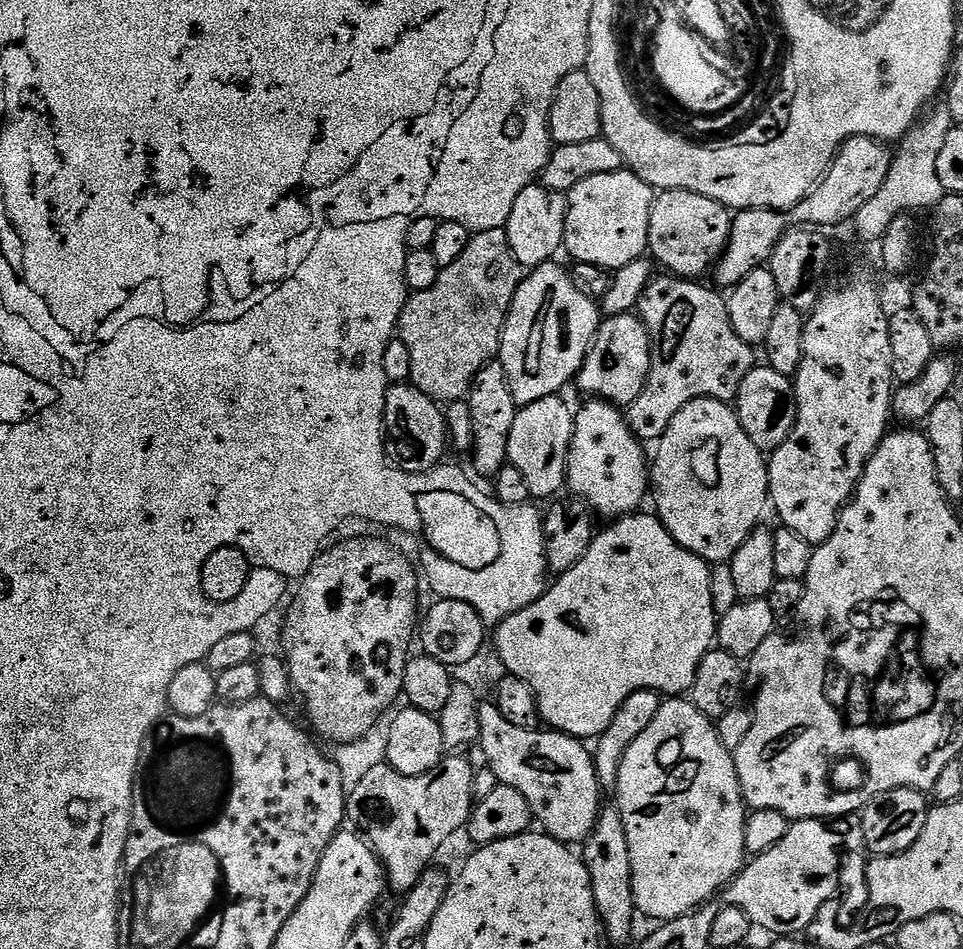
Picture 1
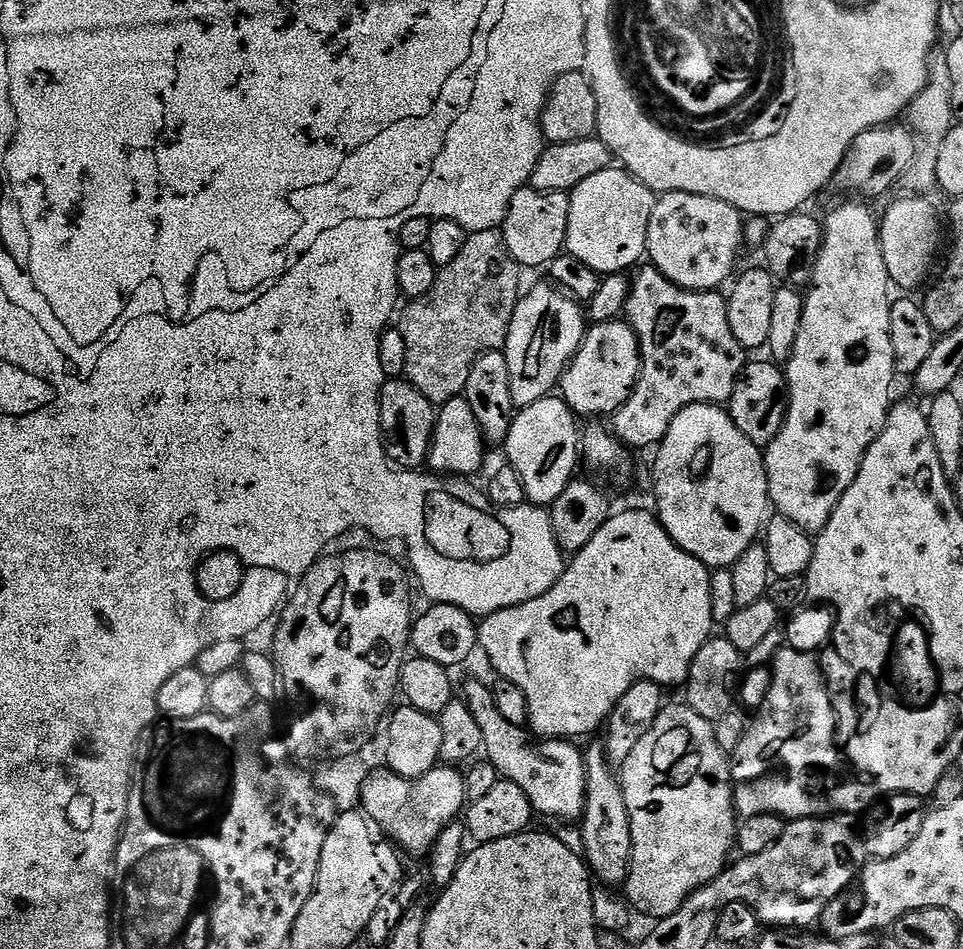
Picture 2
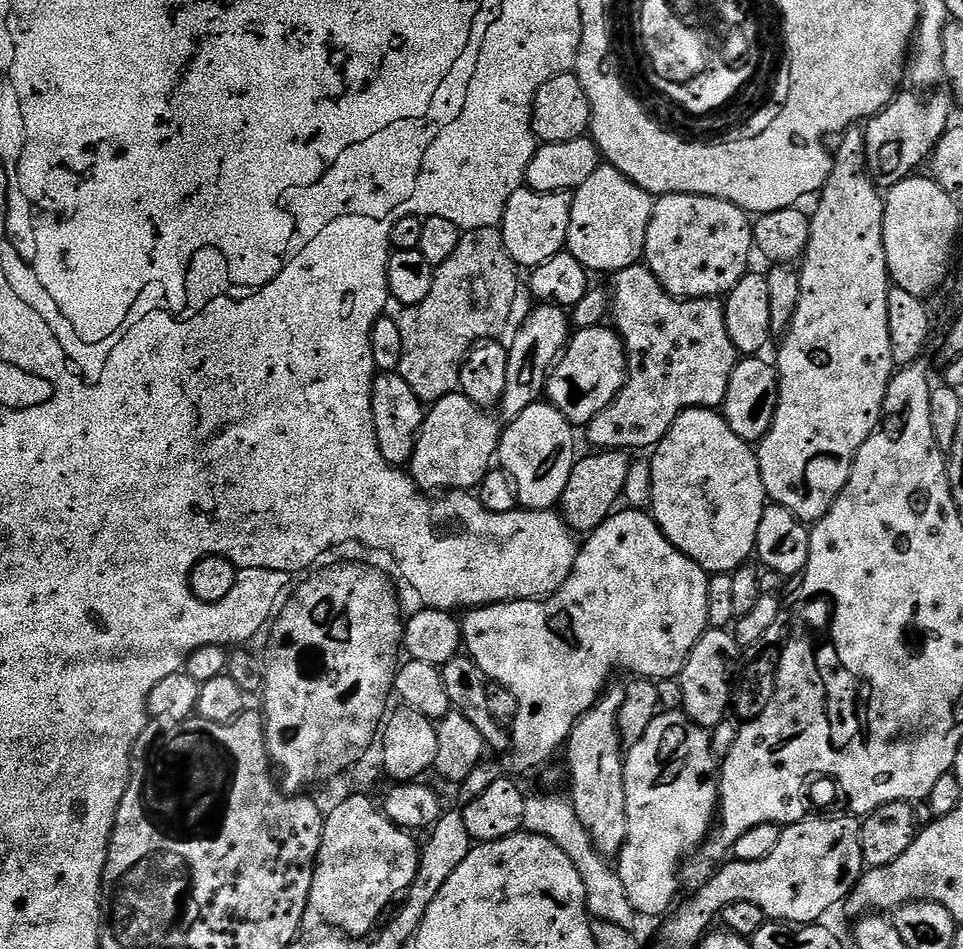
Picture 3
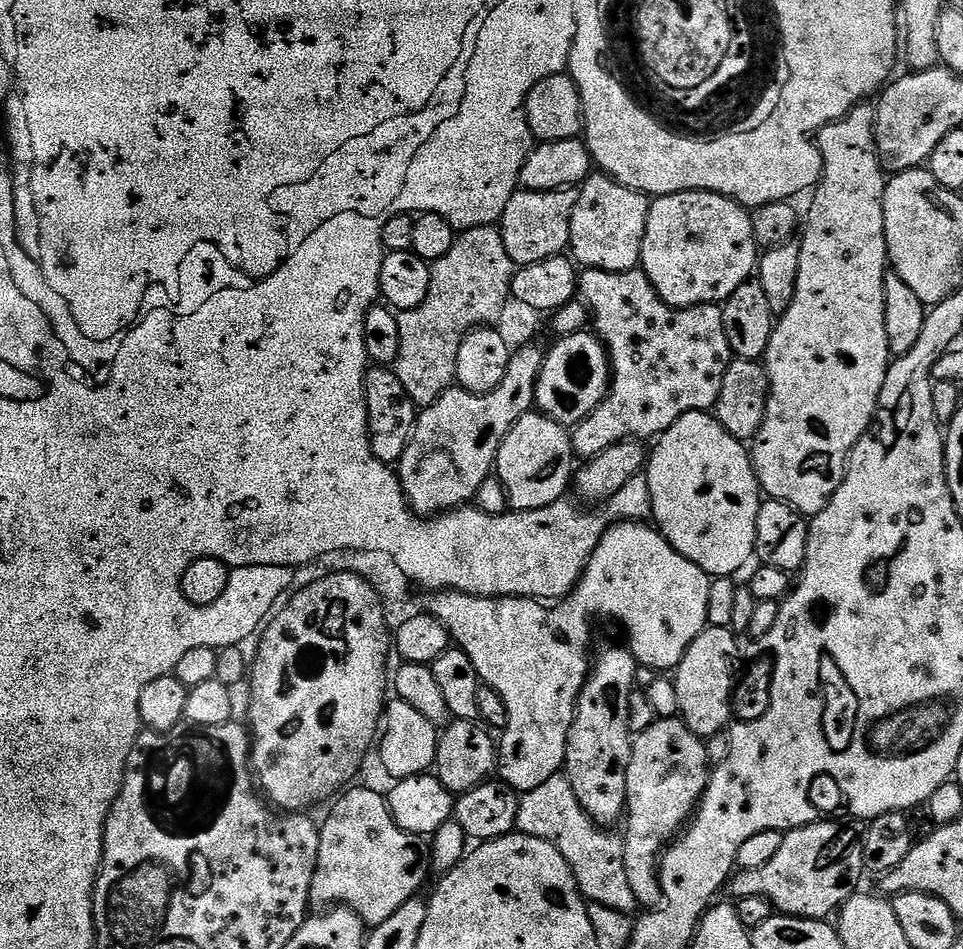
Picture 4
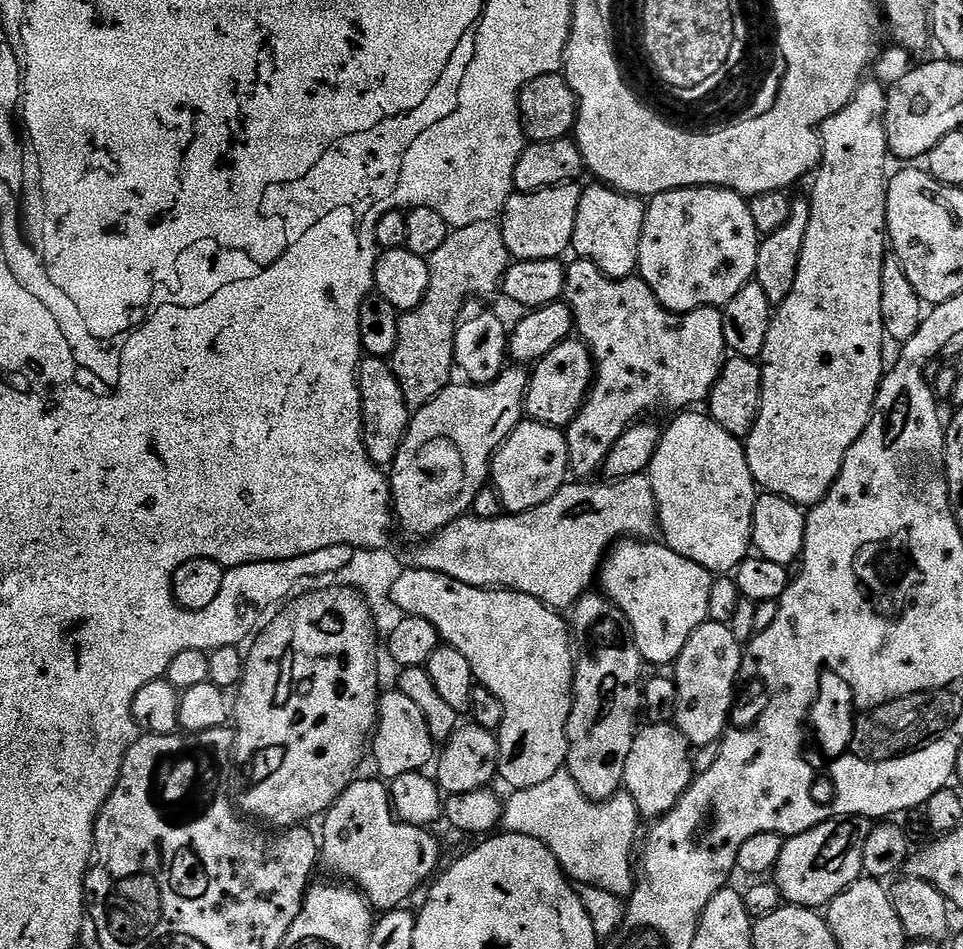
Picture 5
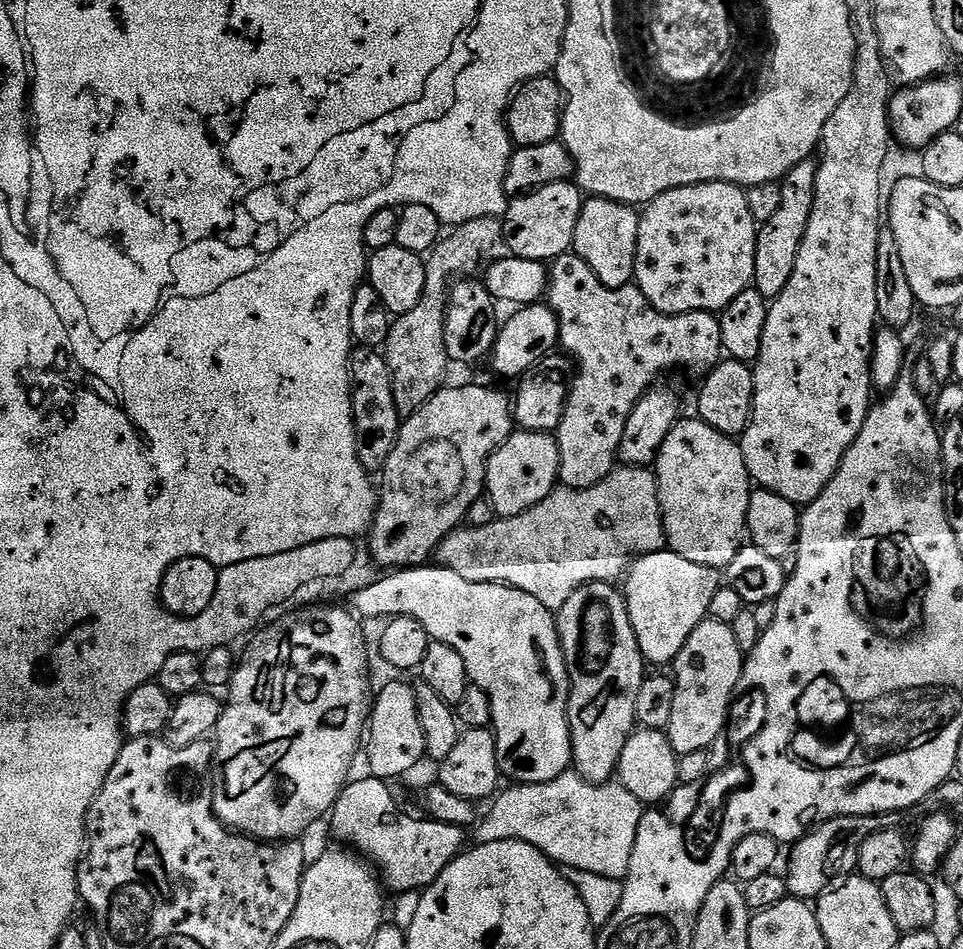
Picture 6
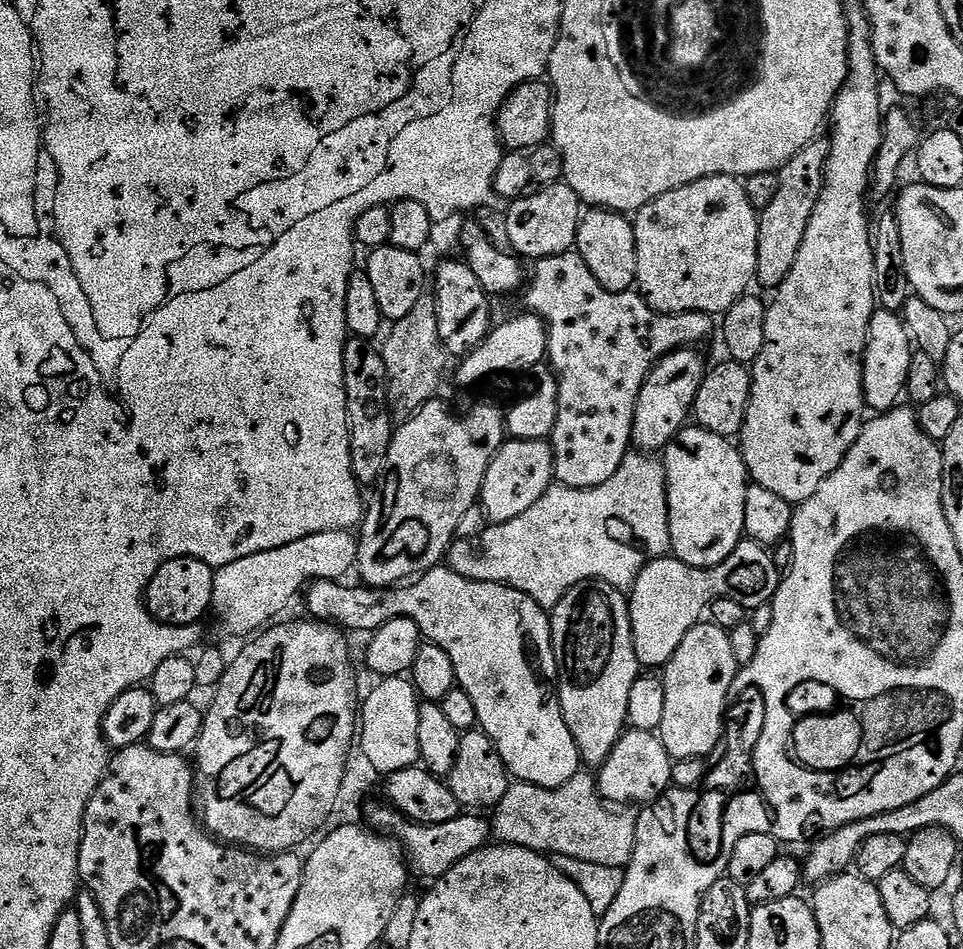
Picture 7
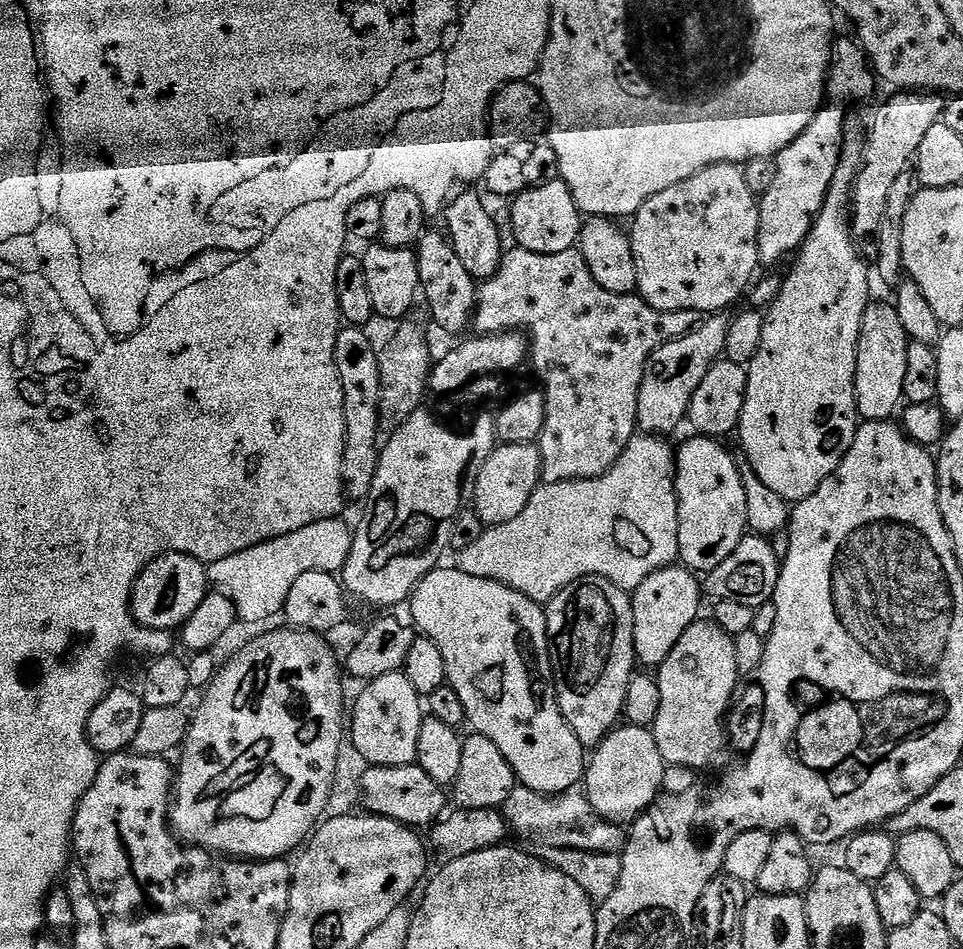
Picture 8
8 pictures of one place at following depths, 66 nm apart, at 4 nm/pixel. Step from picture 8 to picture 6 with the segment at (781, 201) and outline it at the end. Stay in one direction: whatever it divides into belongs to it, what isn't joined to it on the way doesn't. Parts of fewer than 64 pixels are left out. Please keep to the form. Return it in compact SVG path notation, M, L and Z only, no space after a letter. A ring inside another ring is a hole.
M809 158L798 162L794 170L785 174L780 189L782 202L770 222L759 225L756 233L756 249L754 250L754 286L758 294L771 302L786 290L786 282L794 274L794 262L798 262L798 250L802 246L802 238L806 234L806 226L810 222L810 214L814 210L814 194L816 193L817 161Z

